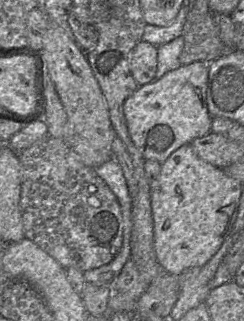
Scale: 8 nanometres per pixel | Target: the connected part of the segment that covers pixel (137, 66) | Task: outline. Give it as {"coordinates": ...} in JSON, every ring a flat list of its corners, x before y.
{"coordinates":[[139,41,129,53,129,68,139,86,152,82,157,70,157,47]]}

